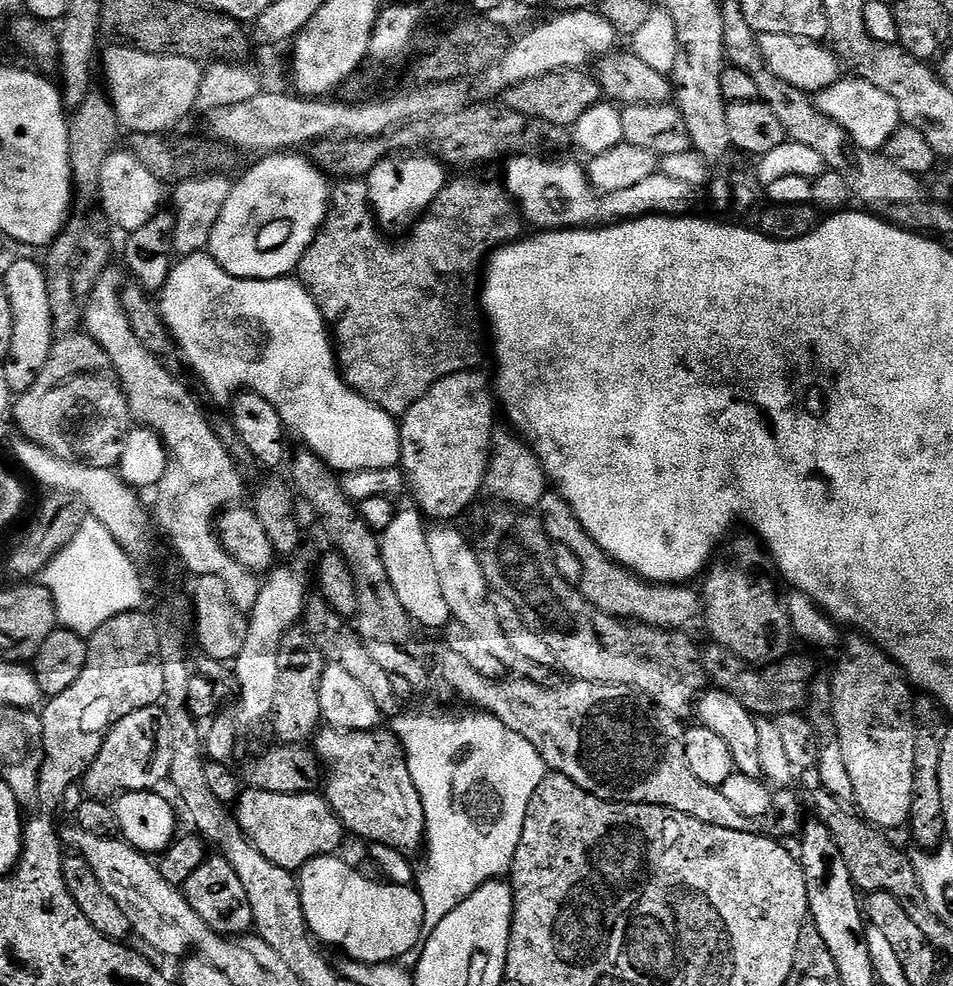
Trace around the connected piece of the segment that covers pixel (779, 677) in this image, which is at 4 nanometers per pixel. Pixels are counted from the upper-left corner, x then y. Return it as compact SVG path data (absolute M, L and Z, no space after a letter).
M712 642L709 645L702 652L705 677L726 694L734 694L734 698L738 698L738 702L742 702L742 706L746 706L753 716L775 718L791 712L803 713L807 709L814 675L812 664L806 657L792 654L776 664L749 666L745 660L738 658L738 654L726 650L721 644Z

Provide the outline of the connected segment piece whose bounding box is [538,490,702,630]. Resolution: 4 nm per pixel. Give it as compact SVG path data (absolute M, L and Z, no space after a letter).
M548 490L541 498L538 515L542 526L546 530L548 539L555 544L565 544L567 549L574 550L574 555L582 566L582 576L579 582L580 593L598 610L616 617L638 624L649 624L655 628L671 628L684 630L702 616L702 596L688 584L653 584L650 580L643 580L636 573L624 568L617 560L611 560L586 534L582 522L574 514L574 510L562 498L559 492Z

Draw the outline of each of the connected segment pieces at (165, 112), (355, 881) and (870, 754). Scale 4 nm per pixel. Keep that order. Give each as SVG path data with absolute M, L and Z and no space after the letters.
M131 46L103 49L104 80L108 83L106 95L111 100L116 117L129 133L168 134L191 112L197 111L198 86L202 86L204 68L190 58L159 56Z
M336 854L319 856L308 860L306 866L299 869L302 910L306 914L308 929L312 931L313 937L321 945L329 944L332 948L341 948L348 960L356 960L359 964L390 964L403 961L407 952L415 953L426 932L424 907L419 892L415 887L406 884L370 882L362 878L362 874L353 865L351 868L340 858Z
M852 634L846 644L847 640L844 653L830 675L830 683L832 721L836 724L836 737L850 774L851 799L856 800L859 815L877 829L903 829L910 818L910 802L914 802L914 688L904 671L867 636Z

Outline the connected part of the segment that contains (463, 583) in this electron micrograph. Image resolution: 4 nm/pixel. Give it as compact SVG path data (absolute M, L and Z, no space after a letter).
M432 526L427 529L431 557L434 558L435 569L438 570L438 582L441 583L442 595L446 598L451 619L462 622L462 626L466 626L466 630L470 630L470 634L474 634L474 638L478 638L509 673L539 684L545 683L549 679L549 669L522 658L522 654L518 654L518 650L510 646L510 638L506 638L502 622L498 622L498 614L492 605L493 593L482 574L479 555L470 540L468 544L467 538L452 527L456 526Z

